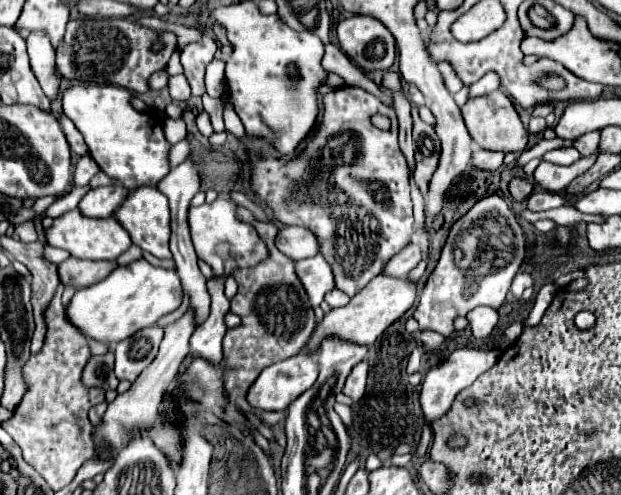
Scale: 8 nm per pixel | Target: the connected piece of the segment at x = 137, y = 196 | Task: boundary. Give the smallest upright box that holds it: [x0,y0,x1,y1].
[113,187,171,259]

